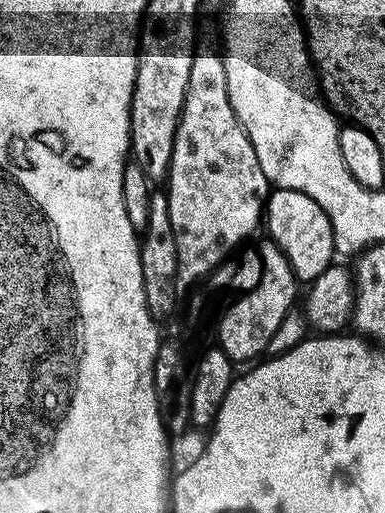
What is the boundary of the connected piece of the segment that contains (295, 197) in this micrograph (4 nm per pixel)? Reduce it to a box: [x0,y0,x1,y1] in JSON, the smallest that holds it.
[264,189,335,285]

